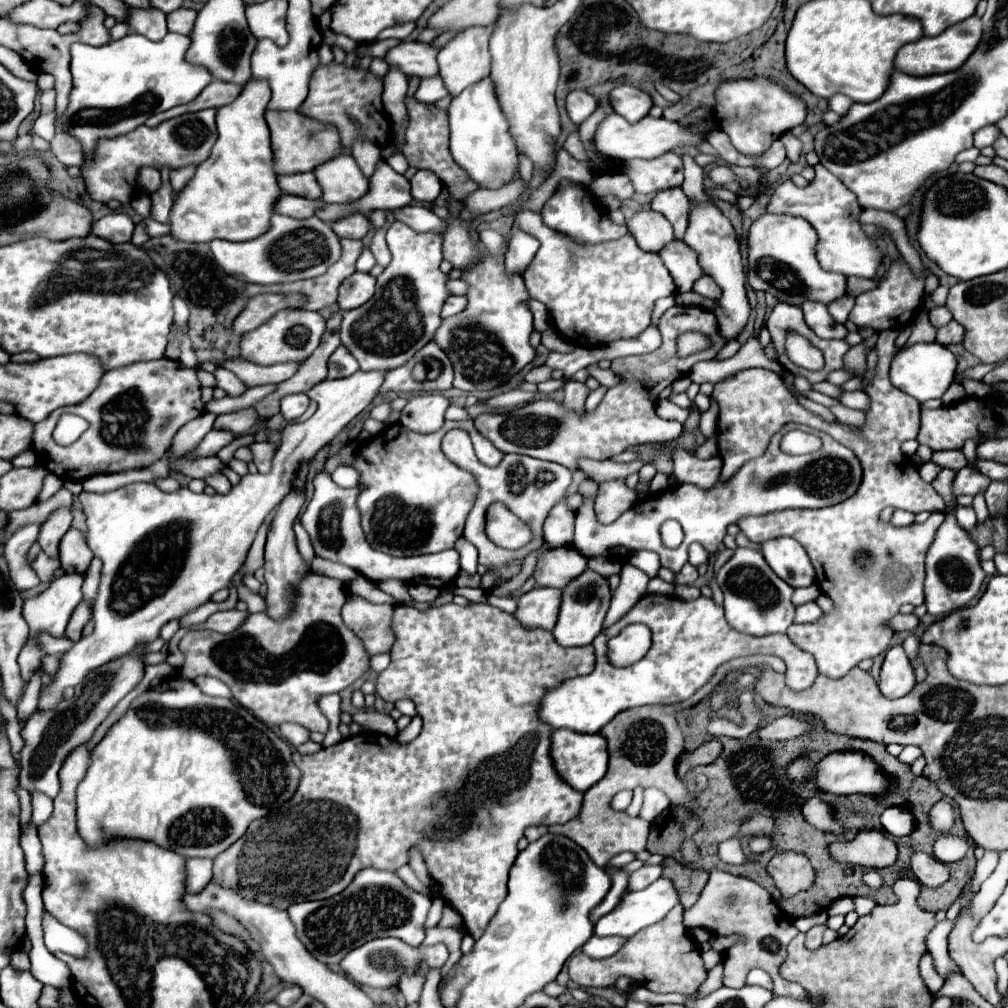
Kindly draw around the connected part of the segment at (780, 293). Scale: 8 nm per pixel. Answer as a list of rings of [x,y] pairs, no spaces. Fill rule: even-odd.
[[[762,214],[756,222],[752,222],[748,230],[748,284],[754,290],[770,292],[782,302],[800,306],[806,300],[816,300],[822,304],[830,304],[832,300],[840,298],[846,294],[846,276],[824,272],[816,260],[814,254],[814,242],[816,242],[816,232],[814,228],[798,218],[798,216],[778,216],[778,214]]]

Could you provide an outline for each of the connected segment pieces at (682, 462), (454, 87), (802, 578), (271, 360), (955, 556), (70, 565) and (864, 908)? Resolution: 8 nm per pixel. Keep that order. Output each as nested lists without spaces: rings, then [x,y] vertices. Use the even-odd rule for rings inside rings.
[[[672,448],[672,458],[674,458],[674,476],[680,484],[688,482],[704,490],[710,490],[720,476],[722,462],[718,456],[708,460],[696,460],[692,454],[684,452],[682,448]]]
[[[480,26],[480,28],[466,28],[458,32],[440,52],[438,52],[438,68],[440,76],[444,80],[444,86],[452,96],[458,96],[466,86],[482,80],[490,74],[490,52],[488,52],[488,40],[492,34],[492,26]]]
[[[772,538],[762,544],[762,554],[768,566],[792,588],[814,584],[812,562],[802,544],[794,538]]]
[[[310,310],[278,312],[268,322],[264,322],[260,328],[242,334],[240,356],[254,362],[254,364],[260,364],[260,366],[278,364],[284,360],[304,362],[312,354],[312,350],[318,348],[324,330],[326,330],[326,320],[322,318],[320,312],[310,312]]]
[[[944,468],[940,476],[932,482],[934,490],[944,498],[946,502],[946,520],[938,528],[936,538],[932,546],[928,548],[926,554],[926,582],[924,582],[924,594],[926,594],[926,608],[932,616],[946,616],[948,612],[966,606],[980,590],[986,574],[980,566],[980,556],[978,556],[978,546],[972,540],[972,536],[958,526],[954,518],[954,506],[956,506],[956,496],[952,494],[952,484],[956,478],[956,470]]]
[[[70,528],[70,532],[64,534],[64,540],[60,542],[60,564],[64,572],[76,572],[84,576],[92,558],[94,554],[90,552],[84,536]]]
[[[855,897],[854,902],[855,911],[859,915],[859,917],[865,916],[876,906],[875,901],[869,897]]]

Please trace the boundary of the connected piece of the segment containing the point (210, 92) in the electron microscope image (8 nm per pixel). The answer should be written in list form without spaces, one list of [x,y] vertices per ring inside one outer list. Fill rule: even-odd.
[[[212,80],[212,84],[208,84],[208,88],[204,88],[204,92],[200,96],[196,96],[192,102],[170,108],[168,112],[160,112],[160,114],[148,118],[146,126],[156,126],[168,118],[174,118],[174,116],[180,116],[186,112],[196,112],[196,110],[204,110],[204,108],[222,108],[222,106],[230,104],[232,100],[236,100],[240,92],[242,92],[242,88],[238,84]]]

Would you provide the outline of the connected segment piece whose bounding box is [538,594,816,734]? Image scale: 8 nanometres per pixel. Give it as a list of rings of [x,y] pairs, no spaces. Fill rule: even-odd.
[[[648,594],[644,596],[620,622],[604,630],[594,640],[596,648],[596,668],[588,676],[578,676],[562,682],[558,688],[550,690],[542,698],[540,720],[552,728],[570,728],[582,734],[596,734],[604,728],[616,714],[646,706],[646,704],[678,704],[688,700],[696,690],[700,690],[714,676],[720,664],[726,664],[740,656],[750,654],[772,654],[786,662],[786,685],[794,691],[802,691],[812,686],[816,678],[816,664],[810,654],[800,652],[786,634],[768,634],[768,636],[750,636],[734,630],[726,618],[724,608],[712,598],[680,600],[676,596]],[[628,624],[646,624],[652,632],[652,646],[648,654],[632,666],[616,668],[608,662],[606,640],[616,636]]]

